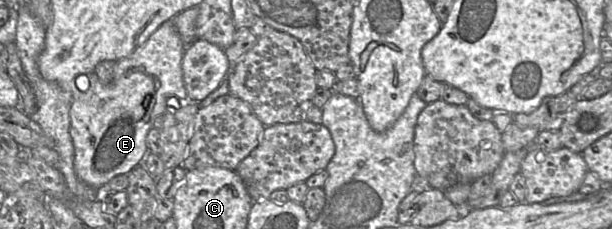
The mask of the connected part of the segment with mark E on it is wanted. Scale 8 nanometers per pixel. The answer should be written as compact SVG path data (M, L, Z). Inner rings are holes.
M166 21L150 35L146 42L130 55L116 62L111 84L102 84L95 72L81 74L72 82L70 135L74 145L74 170L81 181L95 189L108 192L108 183L114 177L129 174L132 169L142 164L150 153L146 136L153 128L155 118L168 111L167 100L176 97L180 108L192 102L187 96L183 81L181 63L185 48L172 21Z

